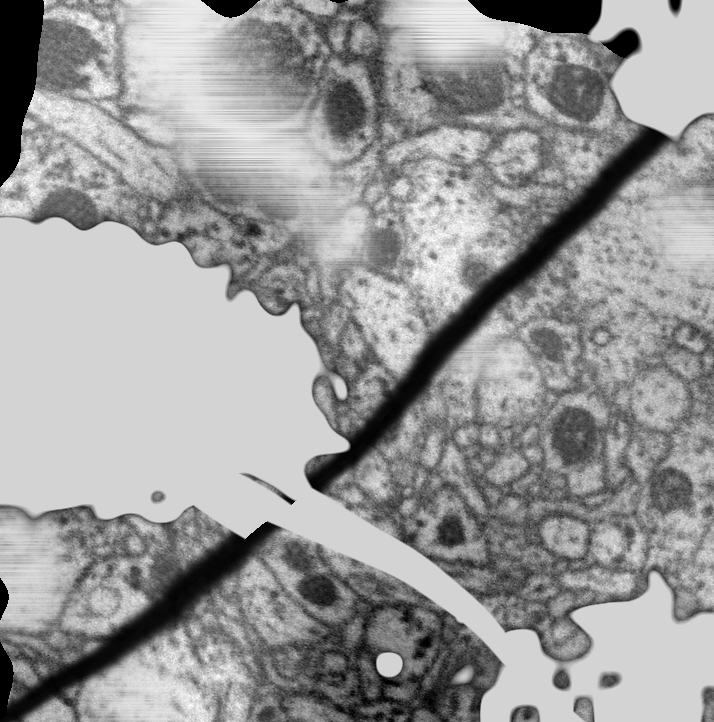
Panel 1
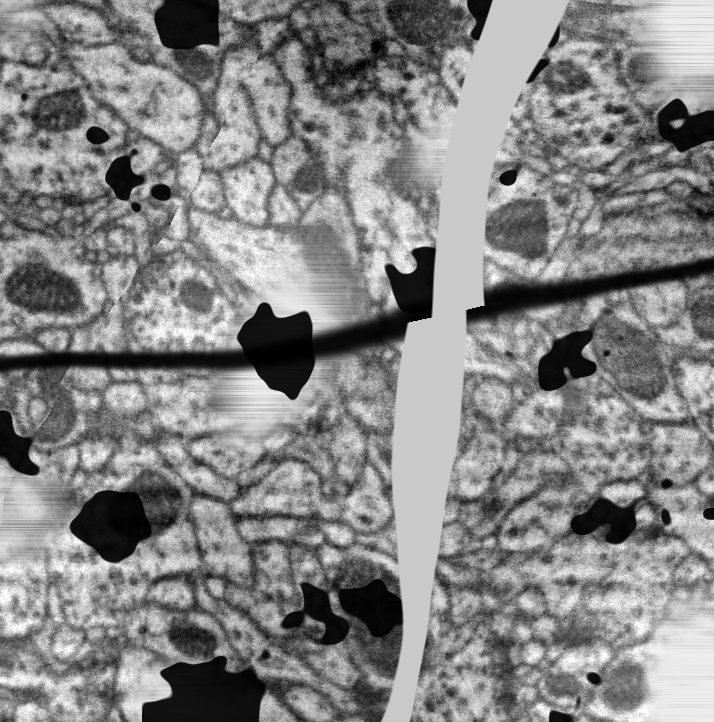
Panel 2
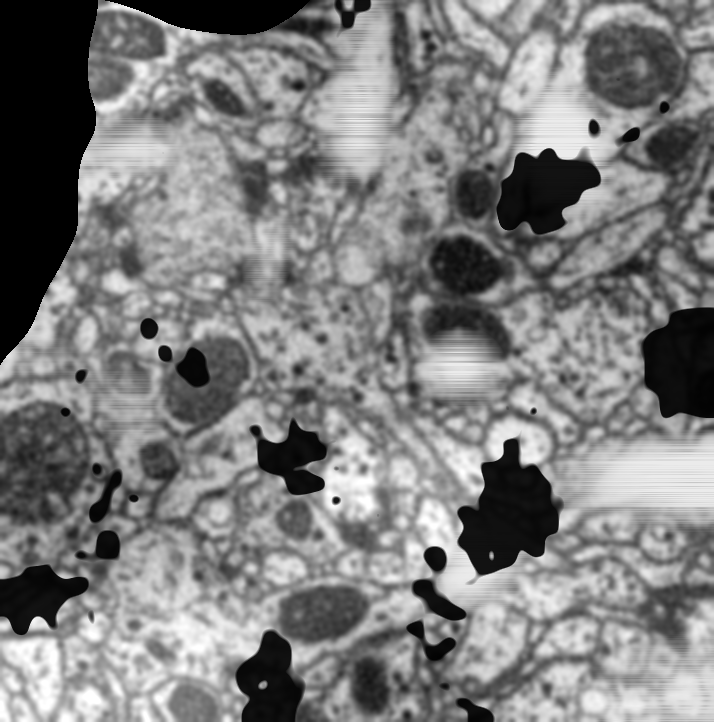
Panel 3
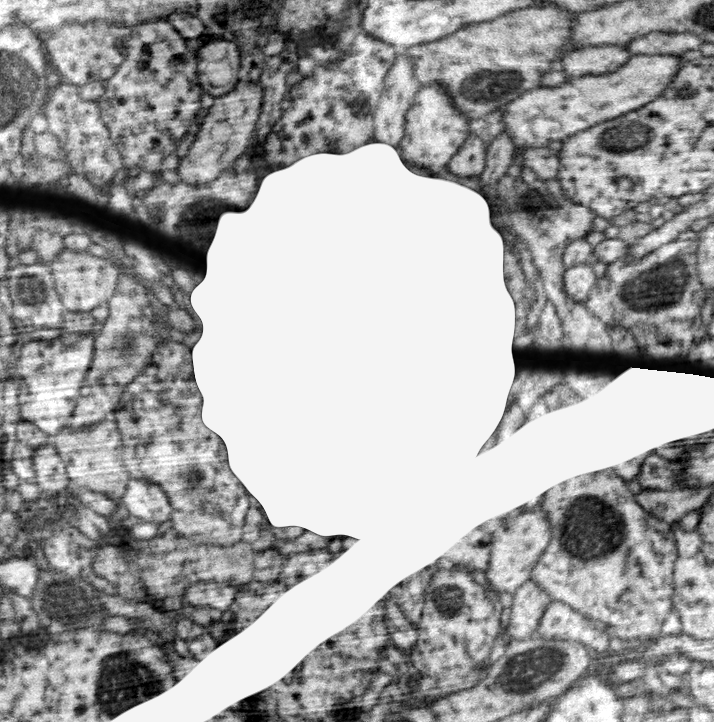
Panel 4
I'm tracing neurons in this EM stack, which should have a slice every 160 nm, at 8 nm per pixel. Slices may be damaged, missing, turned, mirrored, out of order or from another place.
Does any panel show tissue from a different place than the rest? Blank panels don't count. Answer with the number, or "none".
none

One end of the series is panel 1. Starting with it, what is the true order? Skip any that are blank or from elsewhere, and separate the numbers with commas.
1, 3, 2, 4

